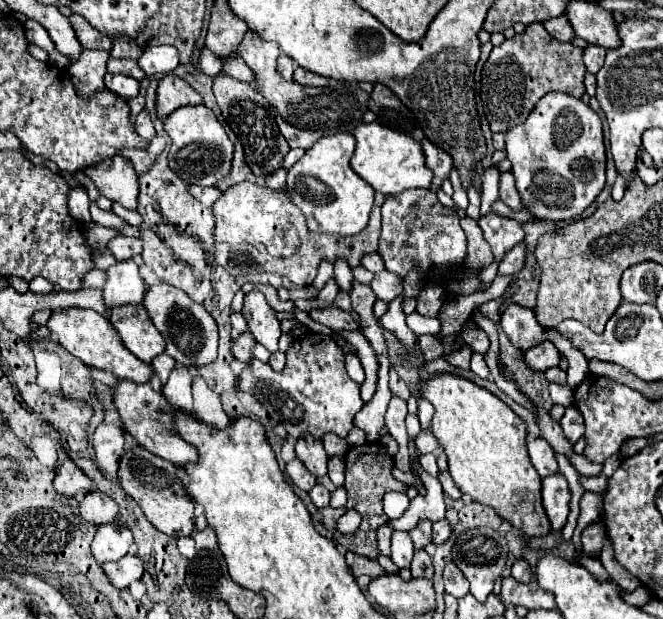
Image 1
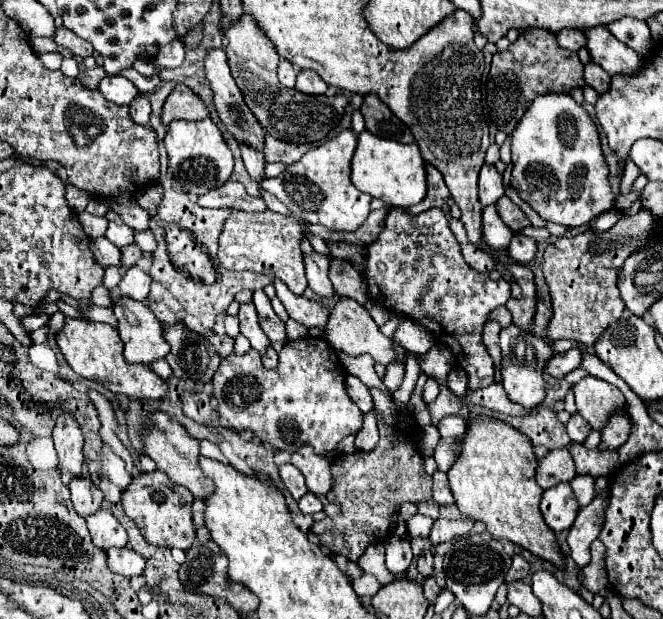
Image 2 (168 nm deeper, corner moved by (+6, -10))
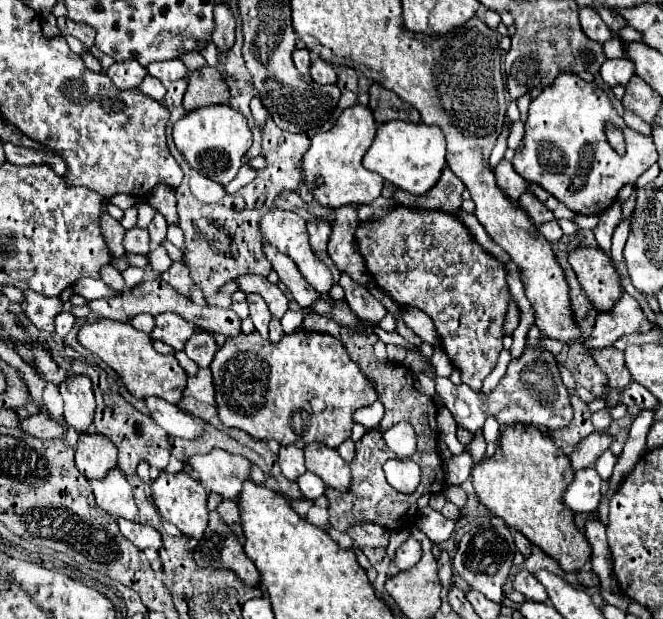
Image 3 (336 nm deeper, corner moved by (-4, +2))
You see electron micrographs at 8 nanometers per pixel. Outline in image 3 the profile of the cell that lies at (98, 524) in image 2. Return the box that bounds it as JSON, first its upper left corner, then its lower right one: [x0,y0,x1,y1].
[90,466,138,520]

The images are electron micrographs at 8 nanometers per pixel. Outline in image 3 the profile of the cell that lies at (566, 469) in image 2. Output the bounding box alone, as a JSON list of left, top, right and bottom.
[570,432,612,470]

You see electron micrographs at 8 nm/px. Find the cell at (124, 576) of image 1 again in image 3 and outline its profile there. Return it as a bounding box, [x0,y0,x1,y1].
[118,520,162,550]

